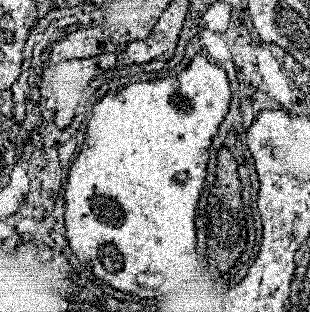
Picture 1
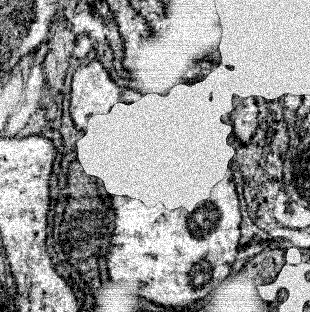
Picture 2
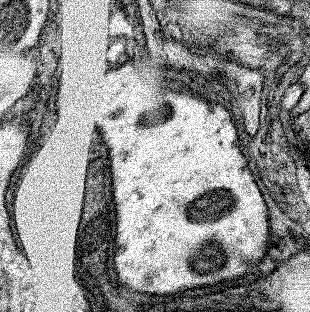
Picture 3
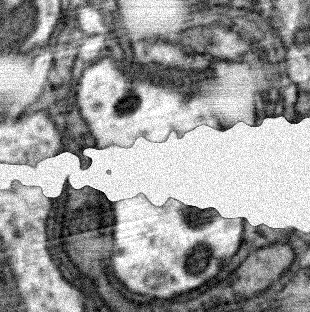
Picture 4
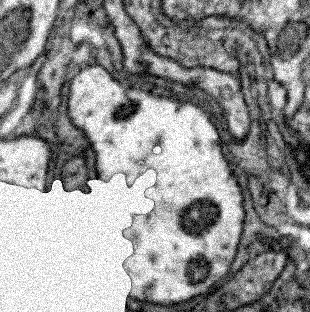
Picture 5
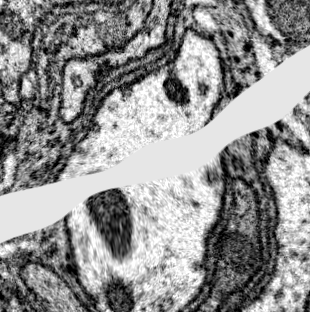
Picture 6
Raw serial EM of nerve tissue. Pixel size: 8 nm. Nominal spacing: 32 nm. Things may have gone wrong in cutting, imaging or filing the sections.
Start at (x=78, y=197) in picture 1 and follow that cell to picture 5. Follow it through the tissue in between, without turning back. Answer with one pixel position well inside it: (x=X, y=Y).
(x=167, y=208)

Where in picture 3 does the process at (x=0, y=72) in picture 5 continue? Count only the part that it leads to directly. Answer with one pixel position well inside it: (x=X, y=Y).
(x=14, y=21)

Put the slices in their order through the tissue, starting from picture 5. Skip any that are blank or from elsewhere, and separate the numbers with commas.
5, 2, 3, 6, 4, 1

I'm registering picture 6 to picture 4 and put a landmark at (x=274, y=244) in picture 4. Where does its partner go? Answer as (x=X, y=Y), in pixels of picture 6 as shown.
(x=39, y=262)

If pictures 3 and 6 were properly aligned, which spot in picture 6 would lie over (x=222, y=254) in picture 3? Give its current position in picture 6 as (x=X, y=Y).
(x=109, y=296)

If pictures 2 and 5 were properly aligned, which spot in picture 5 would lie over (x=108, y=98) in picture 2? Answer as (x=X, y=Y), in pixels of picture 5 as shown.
(x=114, y=96)

